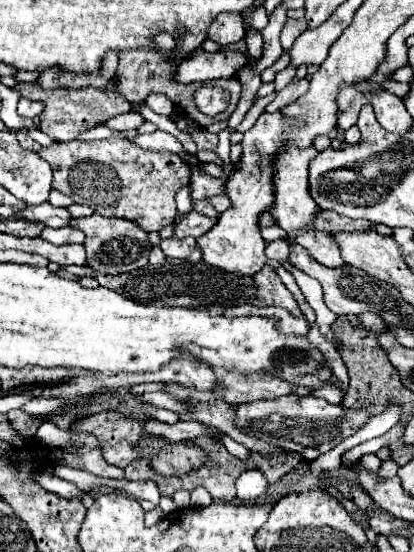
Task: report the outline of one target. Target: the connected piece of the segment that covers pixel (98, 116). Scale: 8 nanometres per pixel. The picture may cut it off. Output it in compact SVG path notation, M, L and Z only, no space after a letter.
M17 84L17 90L21 90L25 96L33 96L35 92L35 100L43 102L45 108L39 116L39 130L45 132L47 136L51 136L57 142L69 142L73 138L77 138L77 134L85 128L93 128L117 114L129 112L131 104L125 102L125 98L121 98L115 90L113 84L107 84L105 88L81 88L81 90L67 90L67 88L53 88L53 90L43 90L37 84Z

